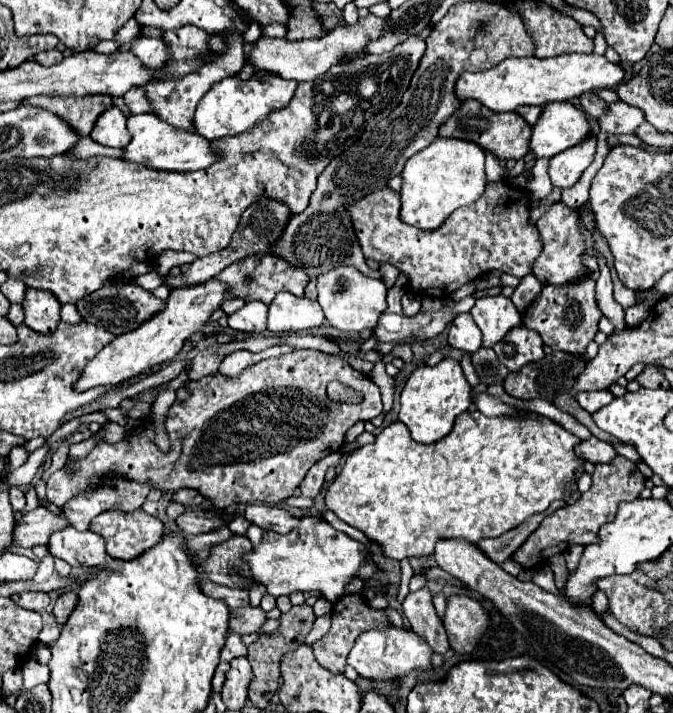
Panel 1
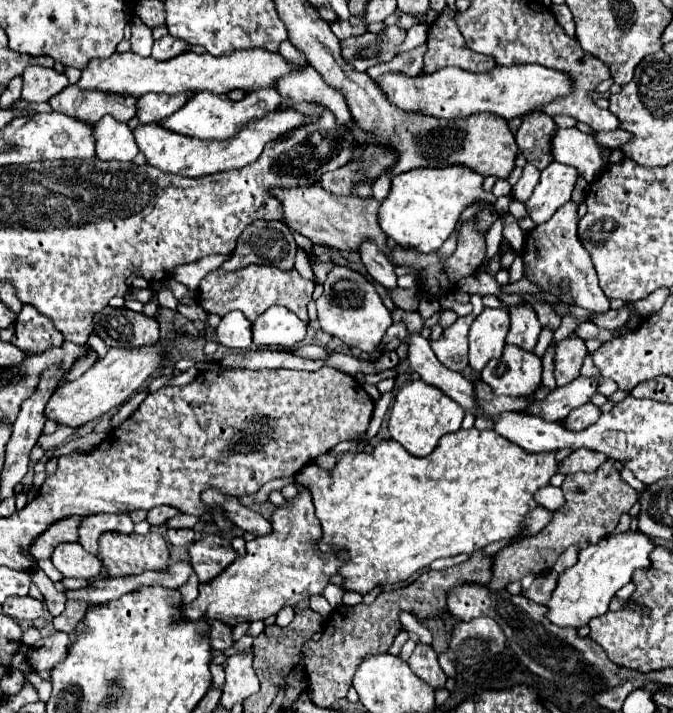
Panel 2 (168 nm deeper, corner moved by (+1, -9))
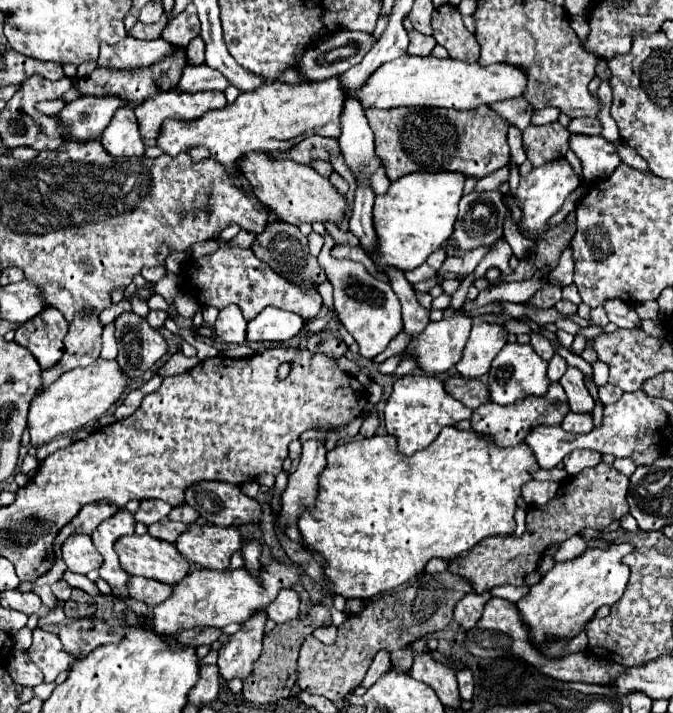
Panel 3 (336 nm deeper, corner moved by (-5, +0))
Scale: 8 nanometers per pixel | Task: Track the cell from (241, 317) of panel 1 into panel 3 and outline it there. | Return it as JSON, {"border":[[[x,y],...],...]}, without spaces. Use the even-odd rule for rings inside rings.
{"border":[[[231,304],[219,312],[219,318],[215,322],[215,332],[221,340],[231,344],[243,344],[247,340],[247,320],[239,306]]]}

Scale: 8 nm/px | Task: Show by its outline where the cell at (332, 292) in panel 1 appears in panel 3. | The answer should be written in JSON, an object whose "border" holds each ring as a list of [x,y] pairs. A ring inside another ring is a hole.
{"border":[[[329,242],[323,246],[319,254],[319,264],[327,274],[327,280],[333,286],[333,298],[335,298],[335,312],[343,326],[351,332],[355,342],[359,344],[359,354],[365,358],[375,358],[381,354],[387,344],[401,332],[401,304],[391,286],[383,280],[377,280],[371,276],[363,264],[353,260],[335,260],[329,254]]]}

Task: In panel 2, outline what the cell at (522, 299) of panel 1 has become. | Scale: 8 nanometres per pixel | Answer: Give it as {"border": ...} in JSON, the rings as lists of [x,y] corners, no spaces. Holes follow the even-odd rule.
{"border":[[[531,305],[509,307],[511,311],[511,329],[507,333],[507,343],[517,345],[525,351],[533,351],[541,333],[541,323]]]}

